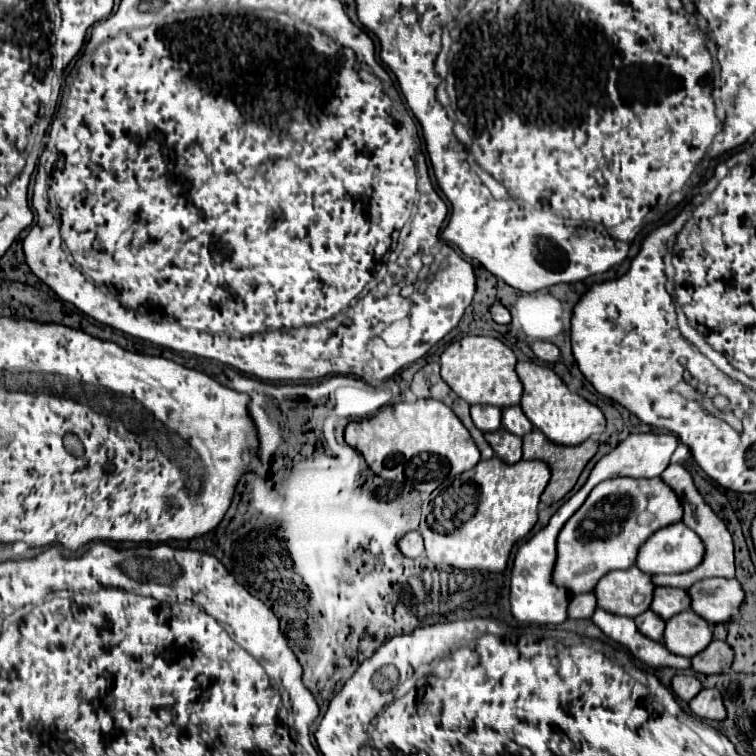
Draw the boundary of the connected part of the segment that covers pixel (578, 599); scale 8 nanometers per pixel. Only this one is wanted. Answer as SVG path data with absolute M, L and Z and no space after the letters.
M594 592L576 594L576 596L572 596L572 600L570 600L568 618L592 618L592 614L594 614L596 608L598 608L598 604L596 604Z

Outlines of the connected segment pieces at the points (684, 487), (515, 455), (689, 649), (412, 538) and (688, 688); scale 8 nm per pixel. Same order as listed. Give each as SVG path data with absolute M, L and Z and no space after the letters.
M670 464L662 474L660 474L662 480L666 480L666 484L670 484L674 488L674 492L678 494L678 498L682 500L682 506L684 506L684 524L688 528L692 528L704 542L706 546L706 556L702 560L702 564L690 572L684 572L684 574L674 574L674 576L654 576L654 584L656 586L672 586L672 588L690 588L694 586L696 582L700 580L706 580L706 578L734 578L734 548L732 548L732 536L726 528L726 524L712 512L712 508L704 502L704 498L700 496L700 492L696 490L690 474L680 466L680 464Z
M504 428L496 432L486 432L484 434L486 442L492 446L494 454L502 458L506 464L516 464L522 458L522 438L506 432Z
M692 610L672 616L666 622L664 644L672 654L694 658L710 642L712 642L712 626Z
M408 532L408 536L400 540L400 548L408 558L418 558L424 554L424 540L418 532Z
M680 674L680 676L674 676L672 678L672 690L686 702L690 702L700 690L702 690L702 684L698 678L694 676L686 676L686 674Z

